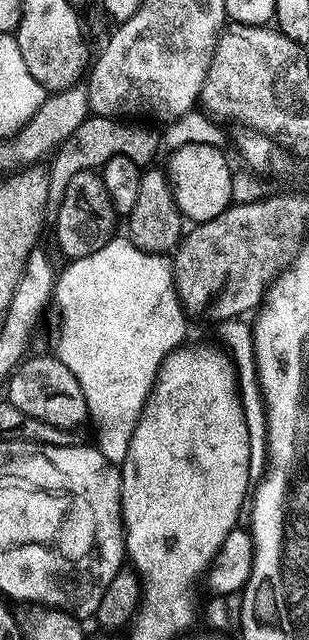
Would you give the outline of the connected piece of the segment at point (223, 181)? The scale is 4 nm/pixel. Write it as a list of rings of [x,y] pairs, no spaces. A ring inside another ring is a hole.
[[[195,142],[174,149],[169,155],[167,185],[174,205],[190,223],[206,222],[229,209],[233,174],[229,162],[217,151],[216,145]]]

